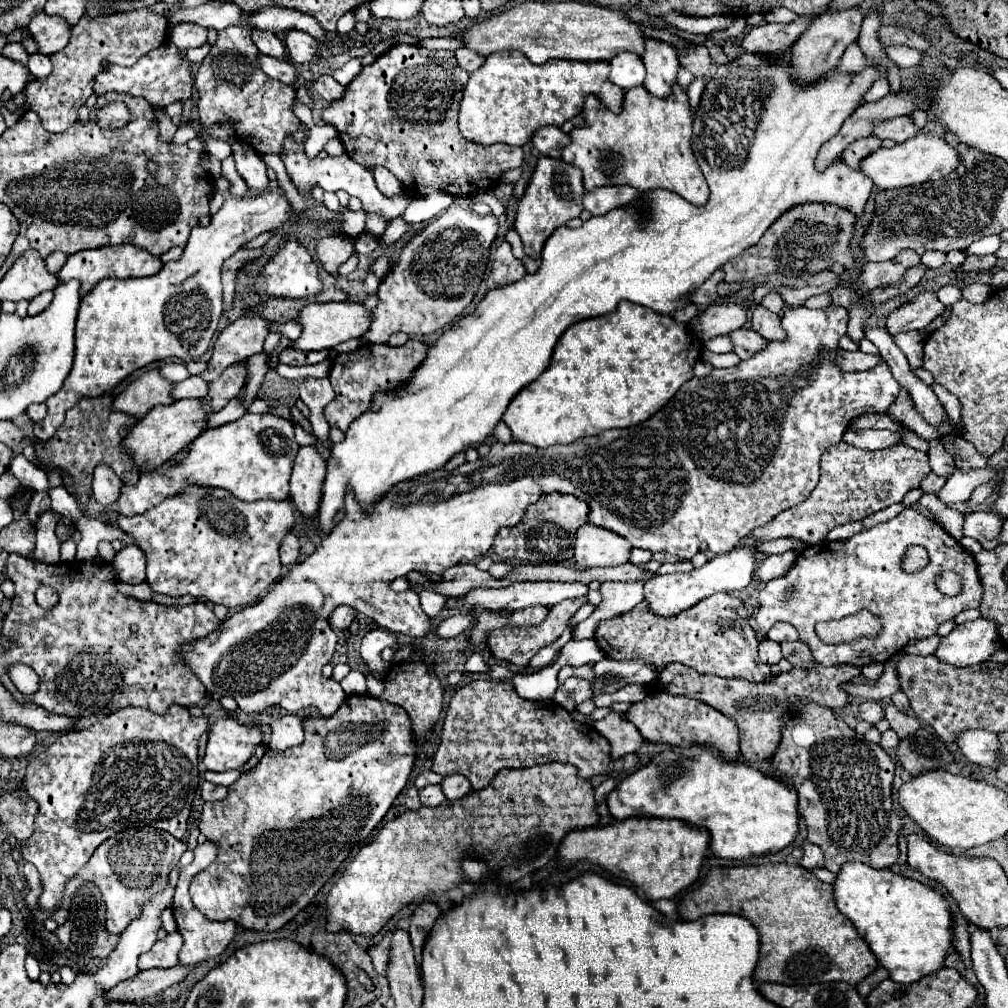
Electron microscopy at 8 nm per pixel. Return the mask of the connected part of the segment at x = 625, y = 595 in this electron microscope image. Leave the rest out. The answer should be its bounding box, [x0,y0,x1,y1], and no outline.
[572,582,644,639]

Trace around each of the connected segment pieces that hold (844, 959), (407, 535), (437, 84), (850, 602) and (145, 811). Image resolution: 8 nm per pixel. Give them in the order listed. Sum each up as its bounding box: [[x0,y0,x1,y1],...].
[[680,863,878,985],[178,307,900,717],[322,43,524,197],[756,507,982,667],[18,705,208,913]]

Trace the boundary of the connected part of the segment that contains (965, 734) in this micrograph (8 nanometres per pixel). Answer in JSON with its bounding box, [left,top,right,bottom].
[956,729,998,767]

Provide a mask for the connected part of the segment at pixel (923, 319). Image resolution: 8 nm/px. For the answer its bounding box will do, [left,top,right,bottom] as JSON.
[886,291,944,335]

